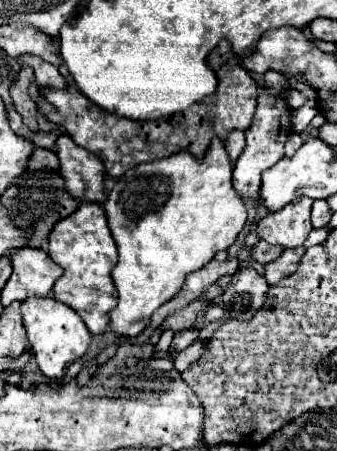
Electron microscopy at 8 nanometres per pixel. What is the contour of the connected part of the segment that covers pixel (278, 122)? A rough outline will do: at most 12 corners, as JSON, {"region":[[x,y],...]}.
{"region":[[259,89],[235,191],[259,203],[261,175],[293,133],[283,93]]}

